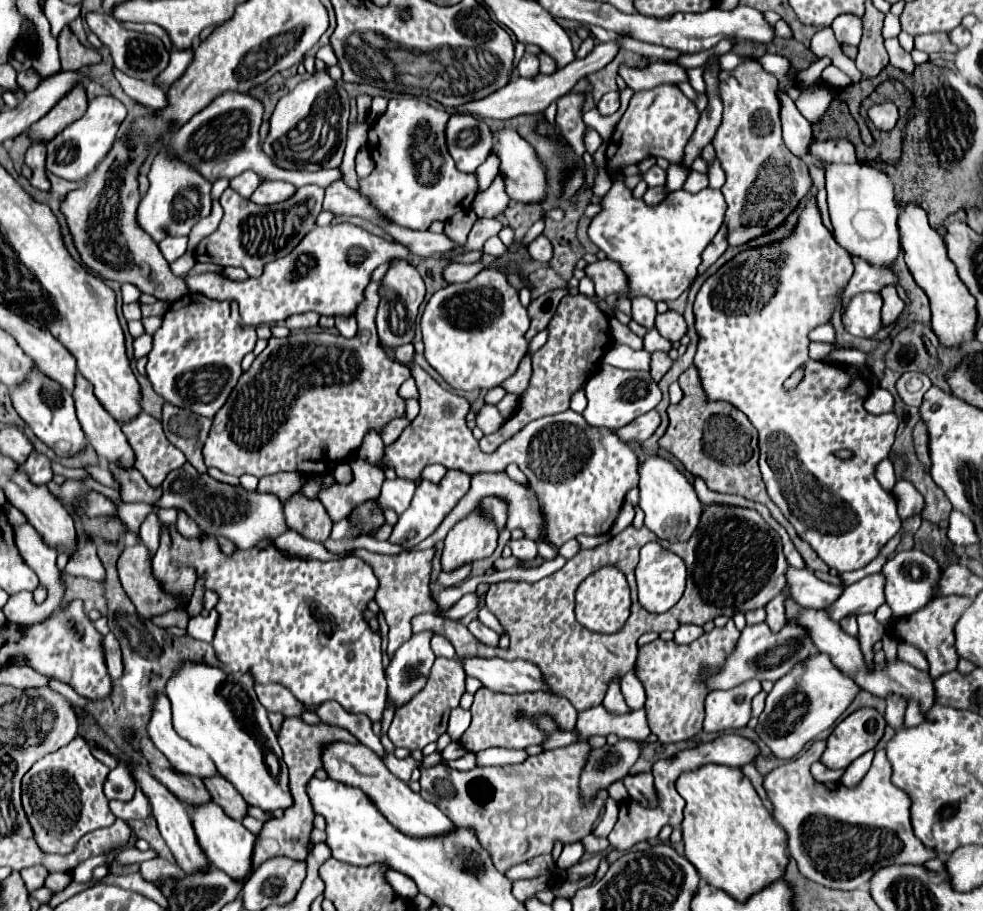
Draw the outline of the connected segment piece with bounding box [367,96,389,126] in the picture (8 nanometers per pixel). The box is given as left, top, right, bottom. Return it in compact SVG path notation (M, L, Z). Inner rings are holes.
M375 96L373 98L373 106L371 106L371 114L369 114L369 118L367 118L367 122L369 122L369 126L373 126L383 114L381 112L385 112L387 110L387 98L383 98L383 96Z

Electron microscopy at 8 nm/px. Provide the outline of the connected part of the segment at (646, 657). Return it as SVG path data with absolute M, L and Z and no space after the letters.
M729 618L727 626L715 628L711 632L705 632L691 644L679 646L673 640L665 642L657 638L655 642L639 648L637 656L637 670L639 678L643 680L645 692L647 692L647 702L645 702L645 712L647 712L647 722L651 732L659 738L659 742L669 744L669 742L681 742L689 740L703 728L703 700L709 694L705 686L701 684L701 670L705 666L719 666L725 660L725 654L733 650L737 644L739 630L735 622Z

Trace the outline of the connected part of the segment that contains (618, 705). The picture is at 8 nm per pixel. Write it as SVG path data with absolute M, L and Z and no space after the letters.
M613 678L613 682L609 682L609 690L607 690L607 696L605 696L603 704L611 712L617 712L617 714L627 714L629 712L627 704L623 700L623 694L621 694L621 682L619 682L619 678Z

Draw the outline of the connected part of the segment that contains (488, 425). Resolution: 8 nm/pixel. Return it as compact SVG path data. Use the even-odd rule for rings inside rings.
M483 406L483 408L477 412L475 422L477 422L477 428L483 430L483 434L493 434L493 432L497 432L497 430L503 426L505 418L503 418L501 412L497 410L497 406Z

